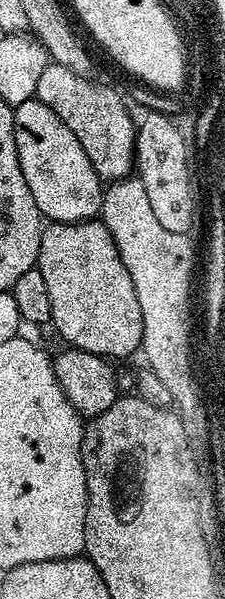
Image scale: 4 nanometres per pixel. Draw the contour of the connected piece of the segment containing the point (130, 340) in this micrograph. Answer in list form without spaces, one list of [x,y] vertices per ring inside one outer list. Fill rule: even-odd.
[[[101,219],[81,220],[78,224],[51,223],[42,233],[36,266],[44,274],[52,301],[50,324],[62,335],[63,345],[107,358],[130,356],[141,349],[144,318],[140,318],[136,286],[132,286],[132,274],[128,274],[128,266],[124,266],[120,250],[116,250],[116,242],[112,242],[112,234],[108,234]]]

